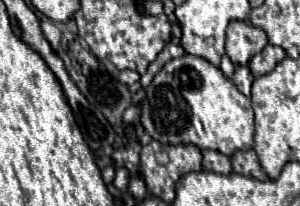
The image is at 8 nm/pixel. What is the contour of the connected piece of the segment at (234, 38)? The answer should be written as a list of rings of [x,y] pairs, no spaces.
[[[232,21],[226,31],[226,55],[234,65],[248,65],[268,45],[266,33],[250,23]]]

